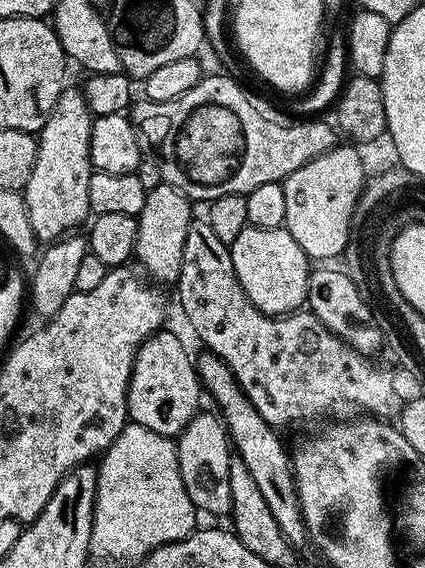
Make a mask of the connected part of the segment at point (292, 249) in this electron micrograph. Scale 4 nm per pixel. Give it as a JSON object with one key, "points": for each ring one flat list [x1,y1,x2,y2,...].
{"points":[[247,225,246,230,240,232,240,236,236,236,234,242,229,243,229,248,232,256,232,268,236,268,236,276,244,288,248,300,252,300,252,304,256,304,256,308,261,314,275,316,293,314,305,303,312,262,300,248,300,244,296,244,296,240,292,240,292,236,286,229,265,230,264,228]]}

